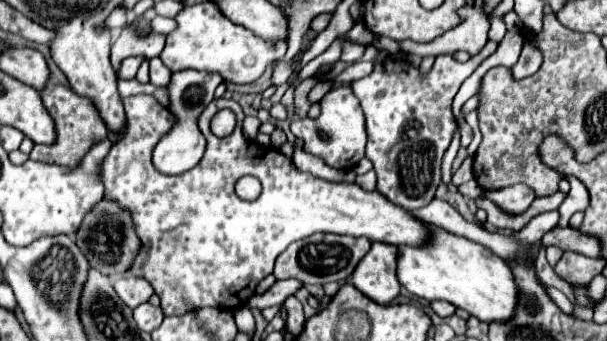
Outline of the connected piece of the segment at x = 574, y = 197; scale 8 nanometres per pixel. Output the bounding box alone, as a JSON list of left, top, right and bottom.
[558,175,590,227]

